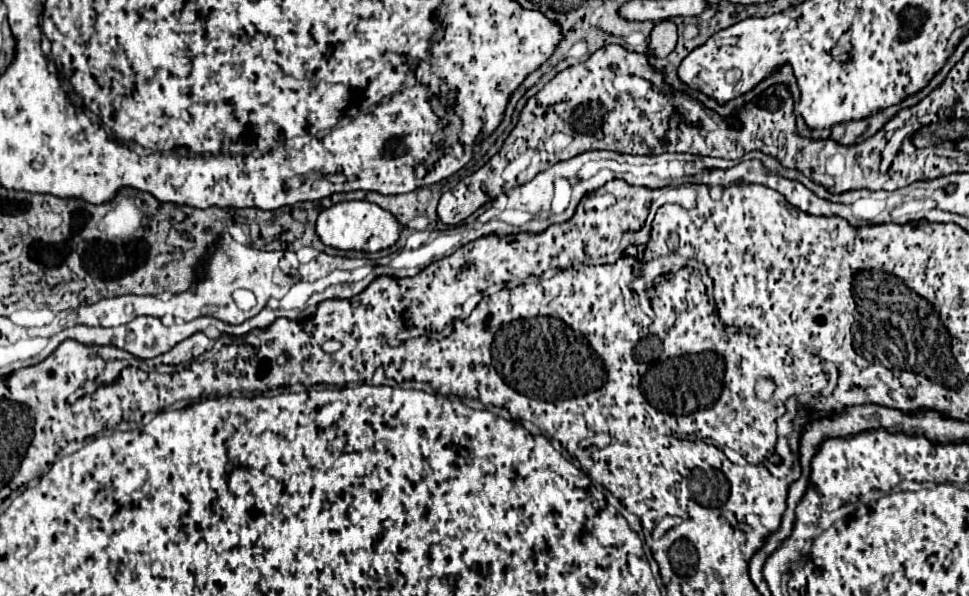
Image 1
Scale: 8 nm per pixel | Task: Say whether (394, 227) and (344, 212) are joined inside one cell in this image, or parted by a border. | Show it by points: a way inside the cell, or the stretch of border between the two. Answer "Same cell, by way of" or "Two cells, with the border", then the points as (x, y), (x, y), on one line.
Same cell, by way of (351, 220)

